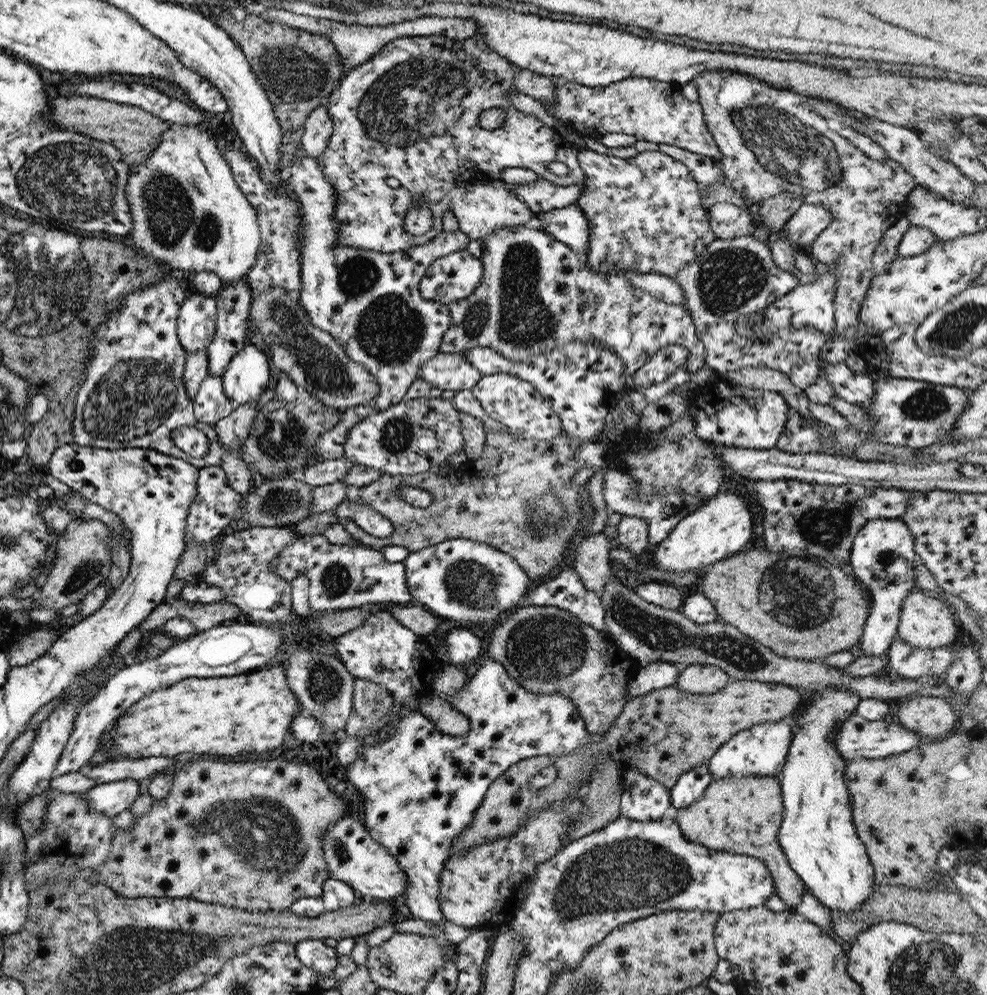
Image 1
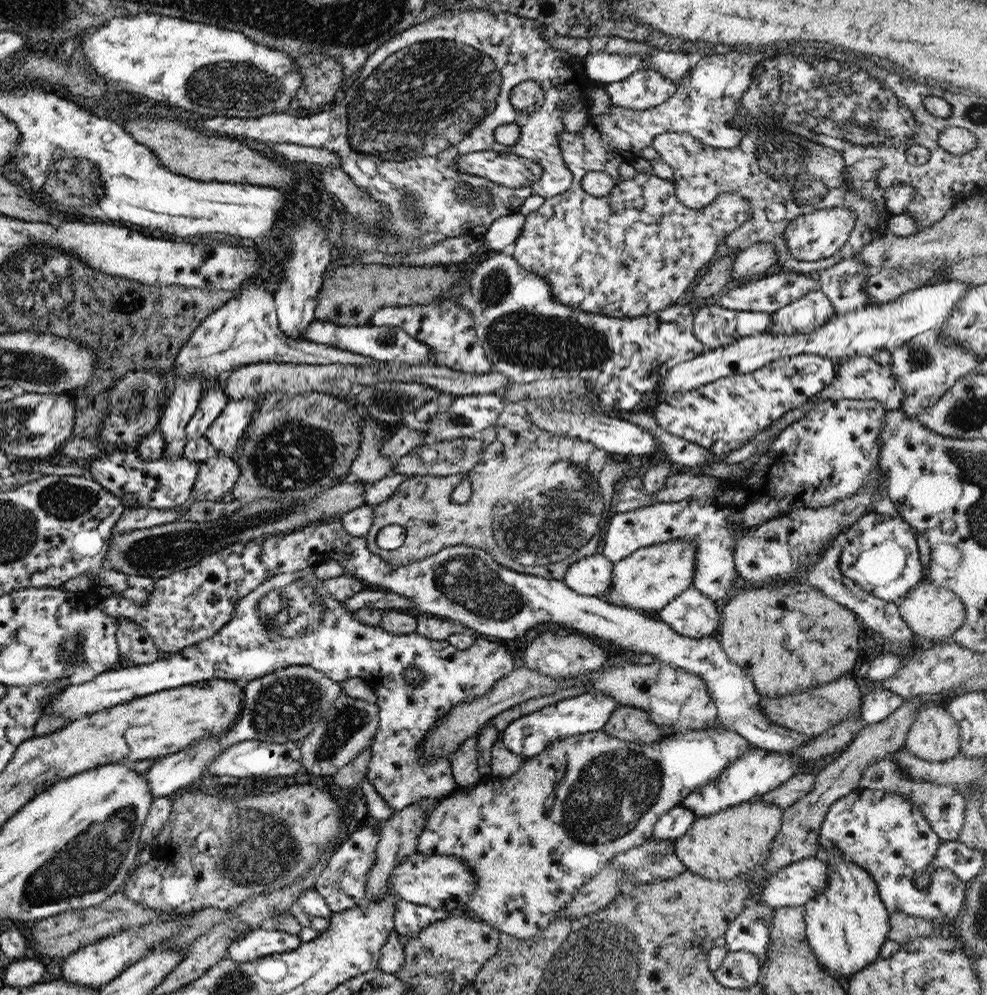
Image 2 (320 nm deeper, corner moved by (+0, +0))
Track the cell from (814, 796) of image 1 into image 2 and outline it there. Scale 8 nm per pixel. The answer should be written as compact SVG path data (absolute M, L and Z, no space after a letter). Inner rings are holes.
M818 846L818 850L815 857L828 864L828 881L815 898L801 906L804 910L805 941L809 949L813 950L815 961L821 965L823 971L827 971L833 979L837 979L837 976L850 978L861 971L861 968L878 960L879 949L885 943L890 927L888 912L879 898L874 882L860 866L844 860L838 850L828 852L822 846Z

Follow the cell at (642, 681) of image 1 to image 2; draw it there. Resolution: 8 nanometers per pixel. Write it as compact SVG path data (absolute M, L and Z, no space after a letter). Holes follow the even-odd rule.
M600 692L583 693L574 697L559 696L554 703L543 705L540 709L512 720L504 729L499 730L499 737L506 750L512 754L530 759L540 754L549 742L566 736L585 734L586 732L601 731L610 712L617 706L614 700Z

